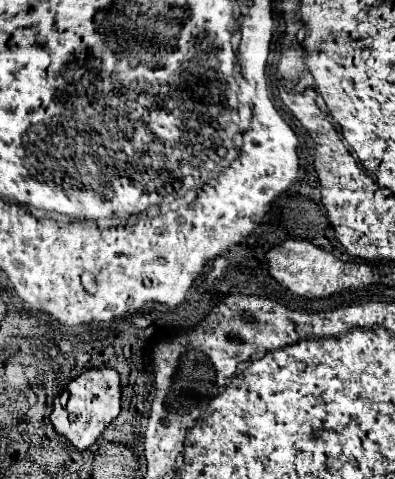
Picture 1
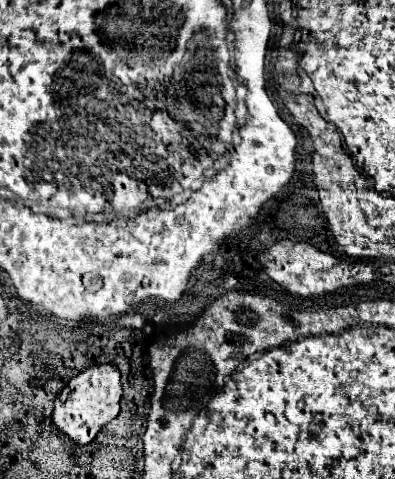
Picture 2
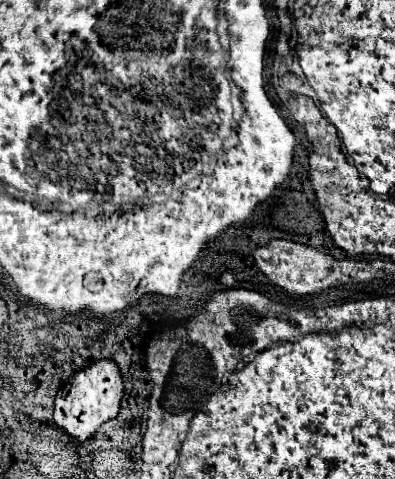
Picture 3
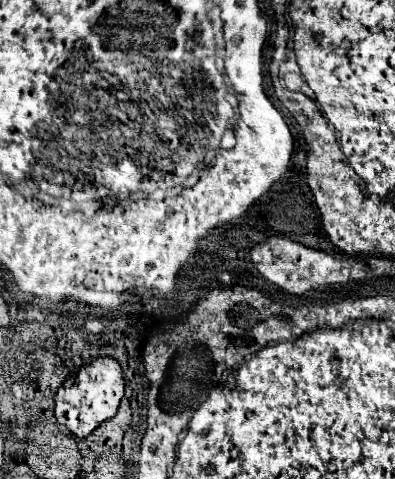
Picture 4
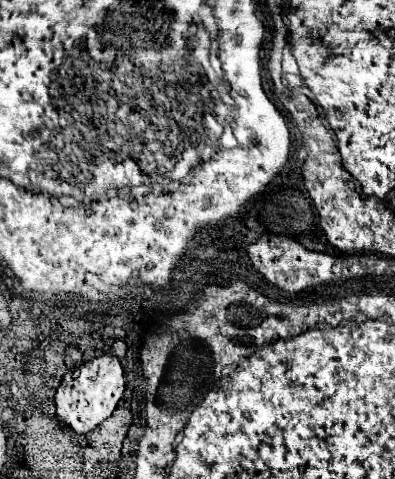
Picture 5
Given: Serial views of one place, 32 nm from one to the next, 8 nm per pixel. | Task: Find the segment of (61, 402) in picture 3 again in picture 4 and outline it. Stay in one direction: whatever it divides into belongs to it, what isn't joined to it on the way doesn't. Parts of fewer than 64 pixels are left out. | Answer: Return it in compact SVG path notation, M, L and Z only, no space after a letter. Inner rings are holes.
M104 356L70 374L56 392L56 420L76 436L88 436L104 420L112 418L124 396L124 376L118 360Z

